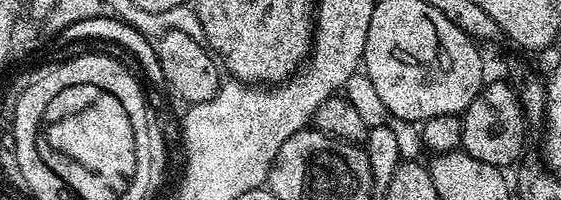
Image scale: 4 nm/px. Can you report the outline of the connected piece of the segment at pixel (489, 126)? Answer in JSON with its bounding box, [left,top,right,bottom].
[461,80,527,167]

